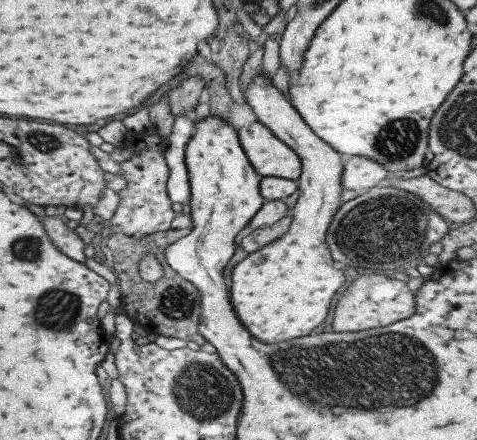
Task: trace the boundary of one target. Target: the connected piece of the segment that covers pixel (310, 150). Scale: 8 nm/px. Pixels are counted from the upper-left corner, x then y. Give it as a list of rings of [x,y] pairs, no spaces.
[[[265,74],[252,77],[243,94],[245,102],[255,113],[256,121],[292,149],[301,165],[300,177],[295,180],[299,195],[291,211],[287,233],[237,262],[228,284],[230,304],[241,325],[261,343],[279,343],[279,339],[289,341],[315,329],[327,317],[333,301],[331,295],[335,295],[335,291],[345,283],[343,273],[333,267],[333,259],[327,255],[329,250],[325,246],[327,226],[341,205],[344,158],[305,125],[290,101]]]

